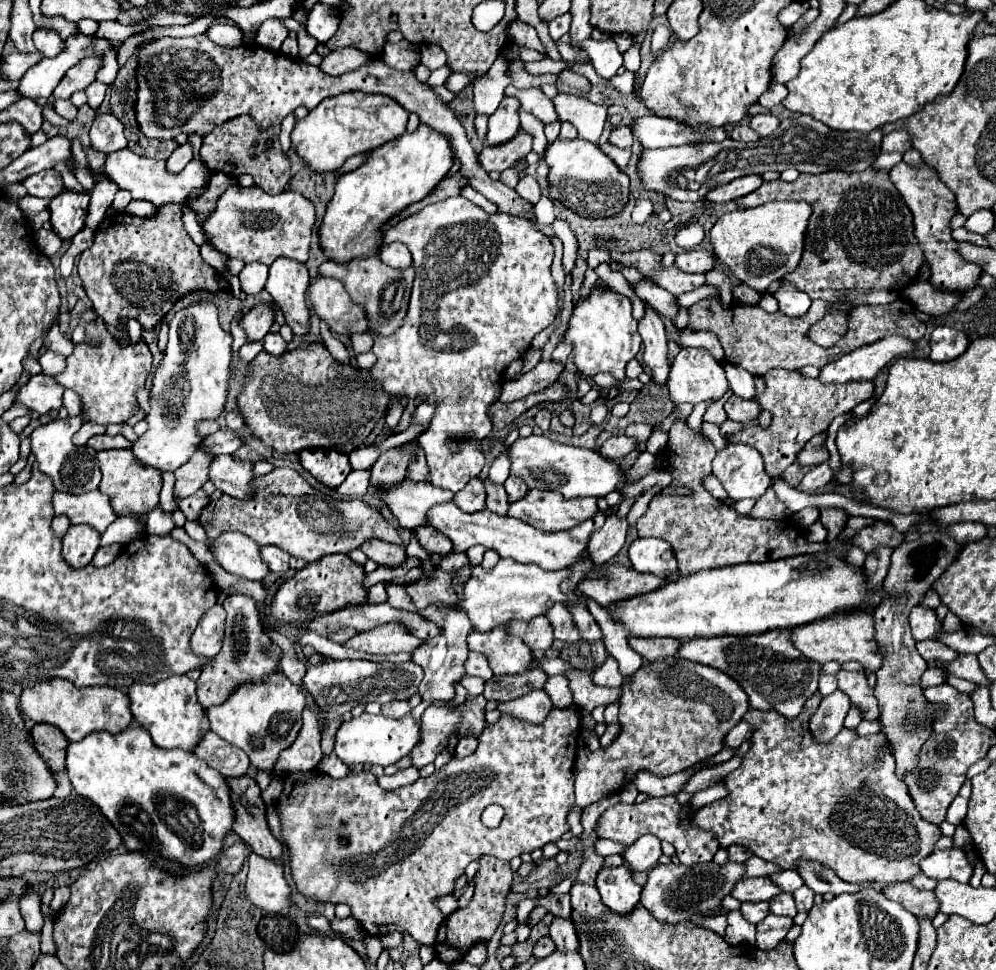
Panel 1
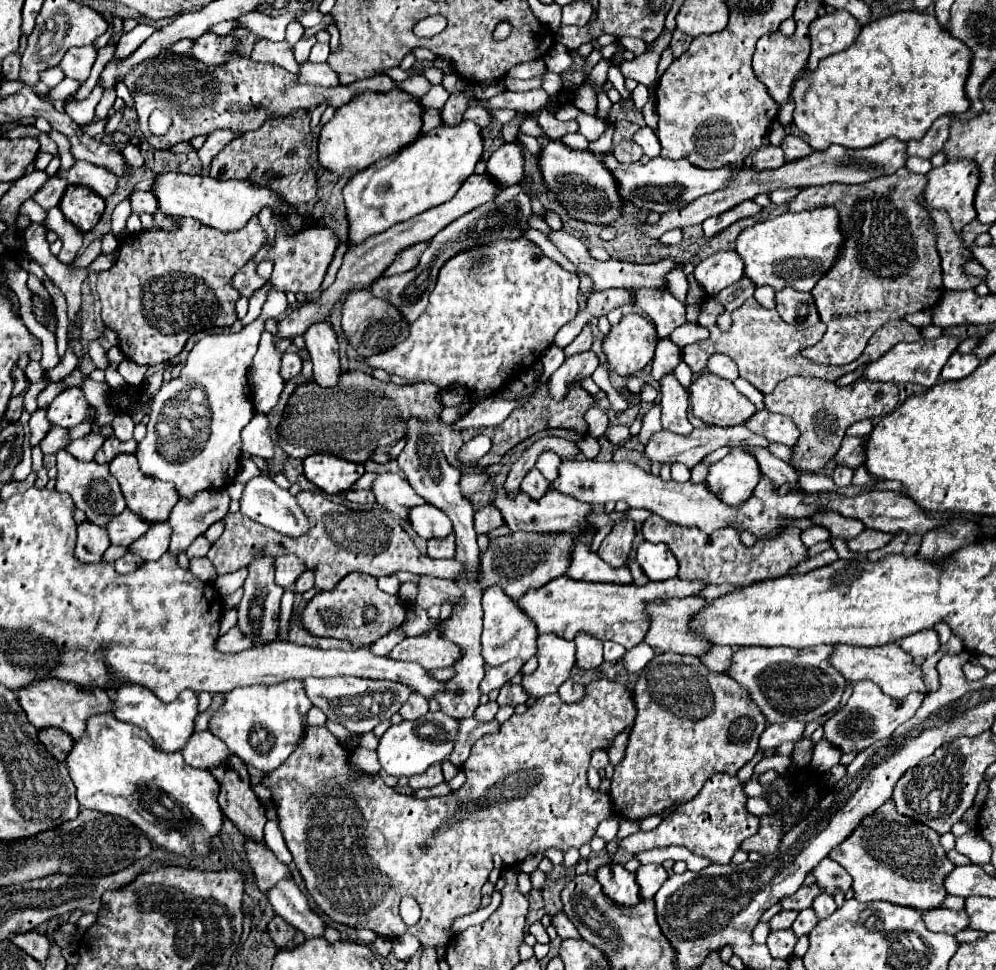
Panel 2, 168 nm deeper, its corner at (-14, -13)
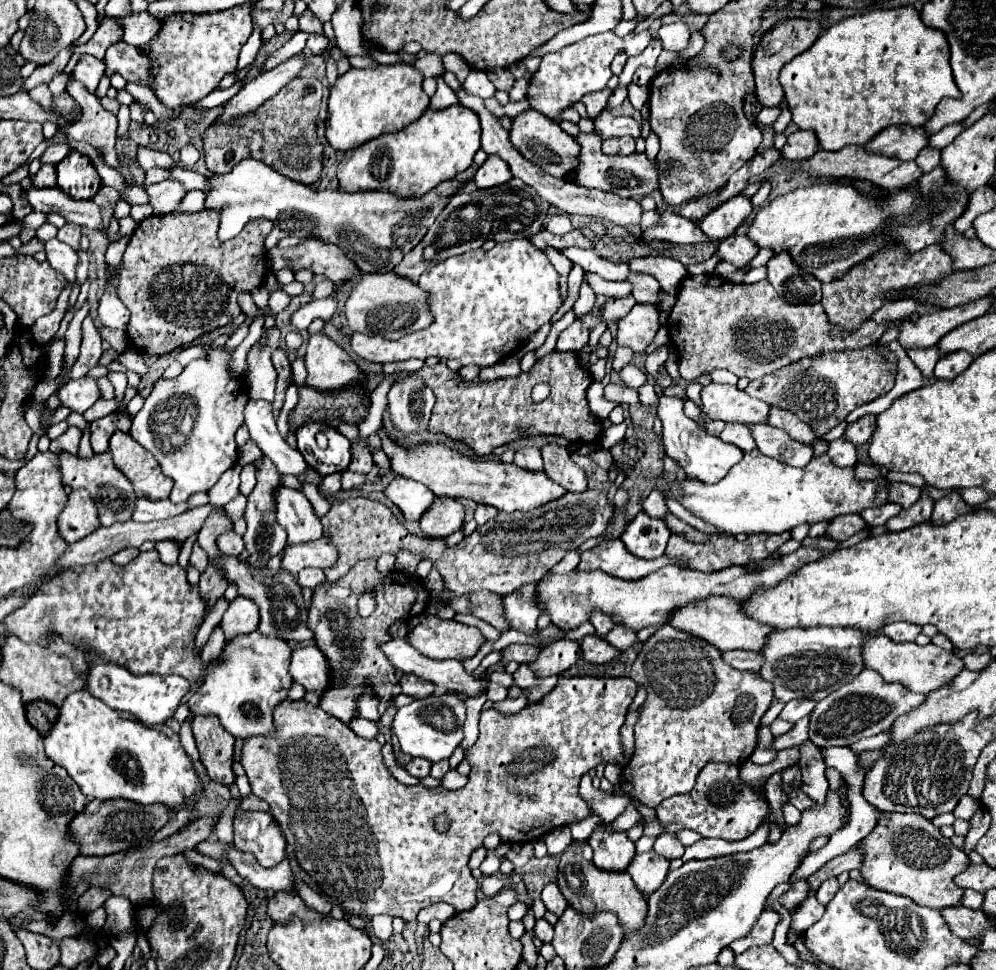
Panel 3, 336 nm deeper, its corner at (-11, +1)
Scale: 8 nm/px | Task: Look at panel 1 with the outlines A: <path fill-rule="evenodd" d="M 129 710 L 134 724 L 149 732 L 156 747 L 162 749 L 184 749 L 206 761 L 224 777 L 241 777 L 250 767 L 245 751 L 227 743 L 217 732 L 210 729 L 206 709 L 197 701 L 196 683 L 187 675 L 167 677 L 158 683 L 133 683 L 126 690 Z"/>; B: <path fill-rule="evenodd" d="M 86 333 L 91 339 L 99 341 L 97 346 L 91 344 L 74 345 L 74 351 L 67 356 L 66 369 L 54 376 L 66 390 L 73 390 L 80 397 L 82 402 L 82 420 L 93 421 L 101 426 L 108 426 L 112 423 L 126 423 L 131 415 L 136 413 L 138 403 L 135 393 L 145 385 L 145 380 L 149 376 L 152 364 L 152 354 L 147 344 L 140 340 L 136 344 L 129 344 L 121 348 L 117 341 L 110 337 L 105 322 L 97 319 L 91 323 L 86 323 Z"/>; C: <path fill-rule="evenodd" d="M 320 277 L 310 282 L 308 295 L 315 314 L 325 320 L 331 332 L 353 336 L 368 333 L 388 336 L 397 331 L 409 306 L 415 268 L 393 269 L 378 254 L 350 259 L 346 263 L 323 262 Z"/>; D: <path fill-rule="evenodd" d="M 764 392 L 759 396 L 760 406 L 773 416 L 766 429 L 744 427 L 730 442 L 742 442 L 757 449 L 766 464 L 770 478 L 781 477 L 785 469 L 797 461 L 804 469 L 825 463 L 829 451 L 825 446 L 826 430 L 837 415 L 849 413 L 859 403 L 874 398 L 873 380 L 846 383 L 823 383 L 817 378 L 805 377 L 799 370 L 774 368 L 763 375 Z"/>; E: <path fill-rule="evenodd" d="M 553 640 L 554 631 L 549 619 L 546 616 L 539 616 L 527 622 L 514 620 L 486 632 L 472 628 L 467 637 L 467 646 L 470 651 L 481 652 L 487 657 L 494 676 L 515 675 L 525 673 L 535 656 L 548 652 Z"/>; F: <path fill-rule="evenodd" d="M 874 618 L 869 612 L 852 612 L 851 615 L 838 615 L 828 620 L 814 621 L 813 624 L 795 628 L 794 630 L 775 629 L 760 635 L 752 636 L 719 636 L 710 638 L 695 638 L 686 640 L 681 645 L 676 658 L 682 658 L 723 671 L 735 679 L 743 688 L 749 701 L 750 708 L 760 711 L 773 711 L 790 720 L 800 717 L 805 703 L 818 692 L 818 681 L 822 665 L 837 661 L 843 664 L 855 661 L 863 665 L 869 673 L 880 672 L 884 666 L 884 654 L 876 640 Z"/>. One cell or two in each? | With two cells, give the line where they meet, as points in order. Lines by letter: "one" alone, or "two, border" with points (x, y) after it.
A: two, border (209, 729), (201, 735), (192, 748), (193, 751)
B: one
C: two, border (320, 276), (333, 276), (336, 278), (351, 298), (363, 307), (367, 315), (370, 331)
D: two, border (825, 432), (817, 433), (798, 453), (796, 460)
E: two, border (507, 623), (508, 631), (516, 635), (535, 655)
F: two, border (790, 630), (792, 643), (805, 656), (821, 665)

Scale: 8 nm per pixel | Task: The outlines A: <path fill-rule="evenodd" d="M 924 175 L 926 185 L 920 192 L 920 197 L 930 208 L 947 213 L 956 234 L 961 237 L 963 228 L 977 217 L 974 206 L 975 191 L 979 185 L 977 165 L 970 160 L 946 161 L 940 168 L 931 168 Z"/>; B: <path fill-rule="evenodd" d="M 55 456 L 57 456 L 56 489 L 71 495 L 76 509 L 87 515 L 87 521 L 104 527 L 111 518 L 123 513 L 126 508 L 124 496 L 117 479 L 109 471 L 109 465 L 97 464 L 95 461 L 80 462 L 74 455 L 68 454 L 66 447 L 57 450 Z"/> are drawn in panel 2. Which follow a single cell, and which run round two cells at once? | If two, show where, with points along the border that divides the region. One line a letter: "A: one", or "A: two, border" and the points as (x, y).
A: one
B: one

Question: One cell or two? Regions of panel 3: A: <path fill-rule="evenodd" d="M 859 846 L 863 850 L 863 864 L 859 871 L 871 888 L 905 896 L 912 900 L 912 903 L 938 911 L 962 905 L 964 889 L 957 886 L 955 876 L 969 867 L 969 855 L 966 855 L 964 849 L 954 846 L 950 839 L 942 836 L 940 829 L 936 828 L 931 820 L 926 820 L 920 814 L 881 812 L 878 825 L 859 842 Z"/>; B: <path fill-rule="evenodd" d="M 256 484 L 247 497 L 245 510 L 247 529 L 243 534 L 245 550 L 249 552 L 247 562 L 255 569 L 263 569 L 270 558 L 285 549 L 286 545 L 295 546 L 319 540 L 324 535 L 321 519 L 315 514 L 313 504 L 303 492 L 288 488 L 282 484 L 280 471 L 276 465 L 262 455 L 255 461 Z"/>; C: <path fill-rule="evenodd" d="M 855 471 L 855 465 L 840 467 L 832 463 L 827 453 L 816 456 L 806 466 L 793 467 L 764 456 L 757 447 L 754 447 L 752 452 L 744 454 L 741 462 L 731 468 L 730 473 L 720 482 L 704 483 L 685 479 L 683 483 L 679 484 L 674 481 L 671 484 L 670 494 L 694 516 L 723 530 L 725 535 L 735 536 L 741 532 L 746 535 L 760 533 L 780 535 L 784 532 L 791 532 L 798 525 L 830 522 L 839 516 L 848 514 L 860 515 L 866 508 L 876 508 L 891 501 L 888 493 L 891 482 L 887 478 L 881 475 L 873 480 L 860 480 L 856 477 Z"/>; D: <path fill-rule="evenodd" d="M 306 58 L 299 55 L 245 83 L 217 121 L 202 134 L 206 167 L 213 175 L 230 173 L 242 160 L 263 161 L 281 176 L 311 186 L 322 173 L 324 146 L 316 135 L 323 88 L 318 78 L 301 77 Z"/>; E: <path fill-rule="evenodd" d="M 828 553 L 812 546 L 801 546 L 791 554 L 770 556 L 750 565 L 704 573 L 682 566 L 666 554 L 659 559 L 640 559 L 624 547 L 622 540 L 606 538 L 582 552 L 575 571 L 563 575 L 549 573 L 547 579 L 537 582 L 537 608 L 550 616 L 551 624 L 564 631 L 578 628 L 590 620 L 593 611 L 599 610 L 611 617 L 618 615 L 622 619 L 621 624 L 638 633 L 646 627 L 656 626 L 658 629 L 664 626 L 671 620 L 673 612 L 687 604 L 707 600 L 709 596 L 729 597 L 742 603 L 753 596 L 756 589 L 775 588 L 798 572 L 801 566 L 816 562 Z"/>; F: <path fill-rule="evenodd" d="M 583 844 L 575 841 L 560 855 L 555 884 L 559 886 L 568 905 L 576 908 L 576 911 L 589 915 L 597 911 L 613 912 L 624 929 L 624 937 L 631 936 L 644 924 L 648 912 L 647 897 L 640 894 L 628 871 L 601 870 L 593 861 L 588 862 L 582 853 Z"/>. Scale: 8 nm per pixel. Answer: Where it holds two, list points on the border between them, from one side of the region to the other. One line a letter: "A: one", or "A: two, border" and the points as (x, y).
A: one
B: two, border (282, 485), (274, 492), (273, 498), (275, 500), (275, 518), (286, 533), (287, 544)
C: one
D: two, border (298, 76), (252, 111), (245, 111), (226, 121), (217, 121)
E: two, border (678, 563), (663, 565), (639, 579), (632, 580), (620, 579), (601, 570), (576, 570)
F: one

